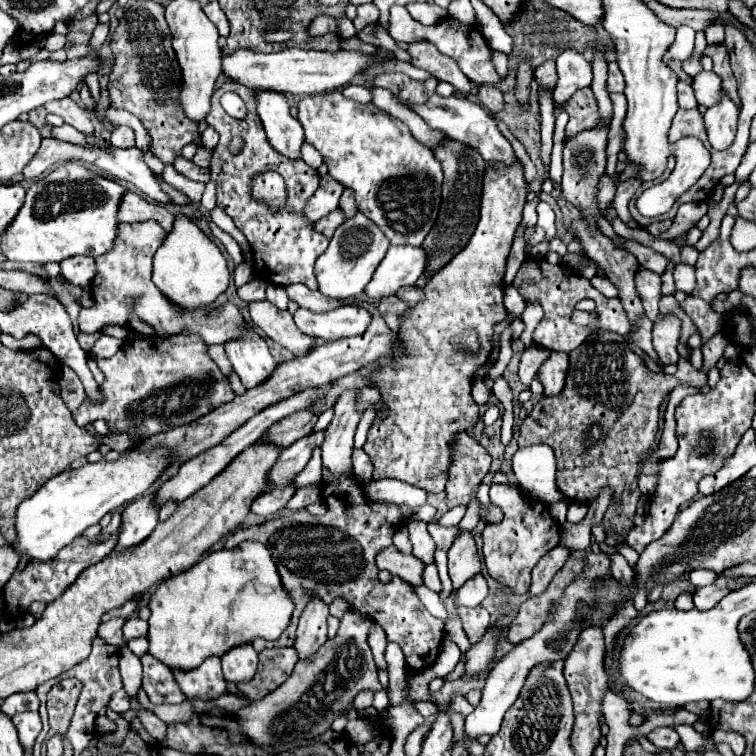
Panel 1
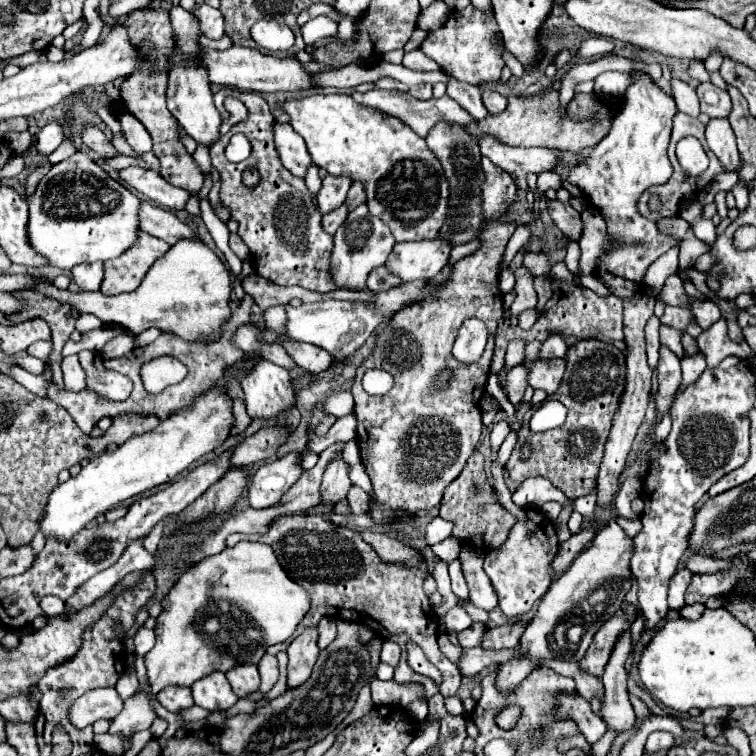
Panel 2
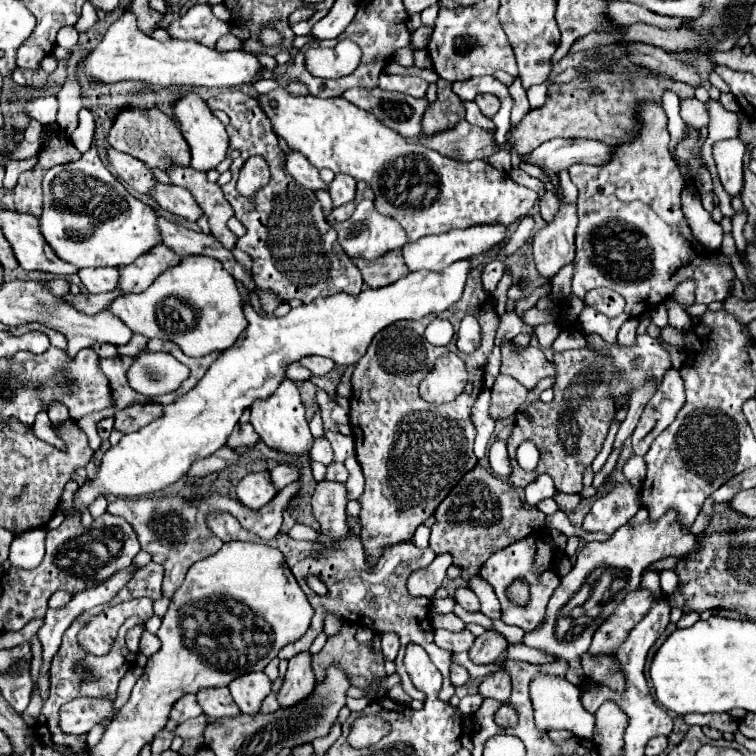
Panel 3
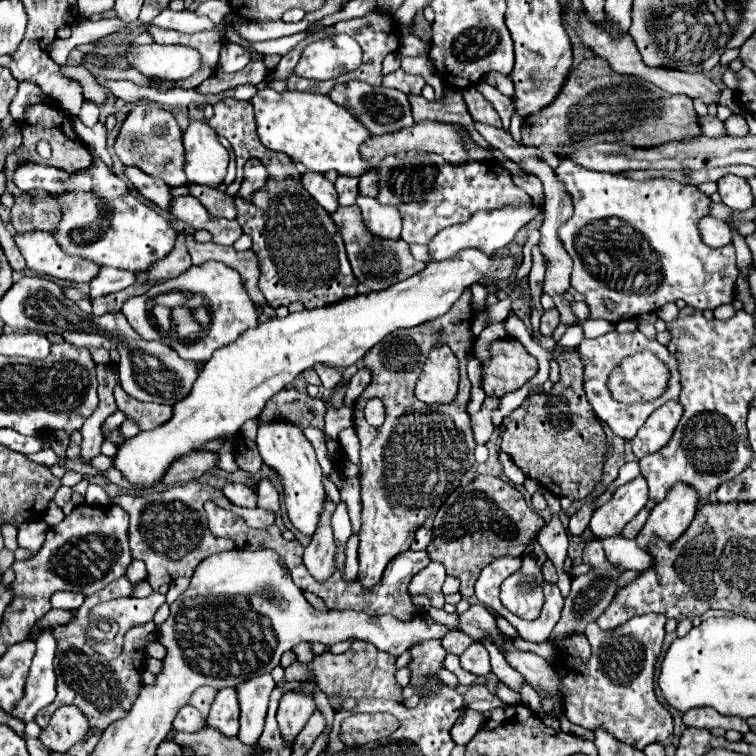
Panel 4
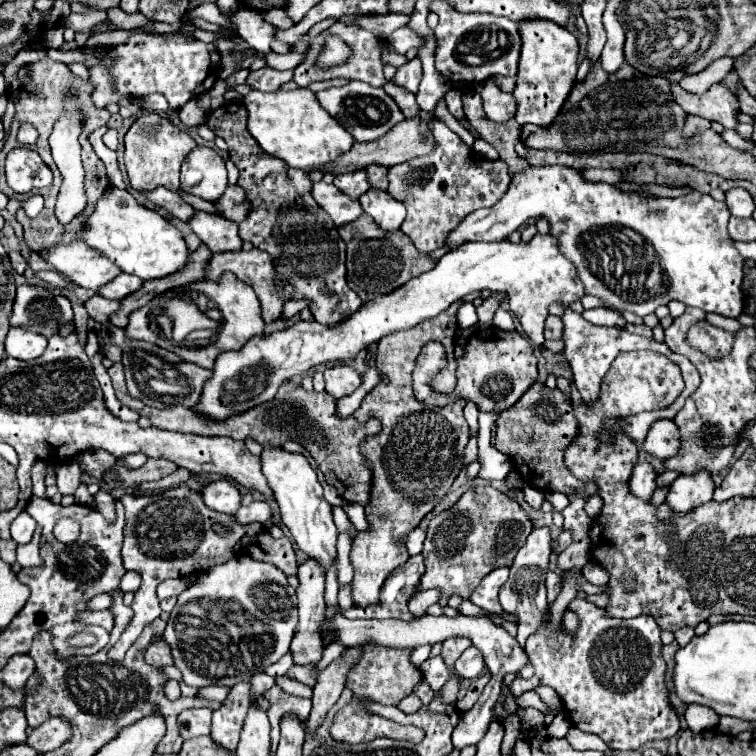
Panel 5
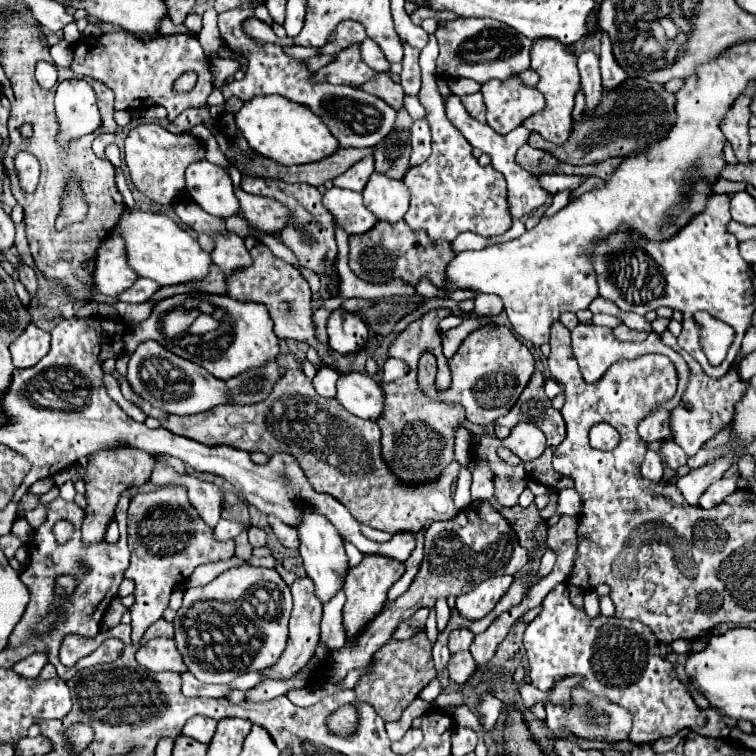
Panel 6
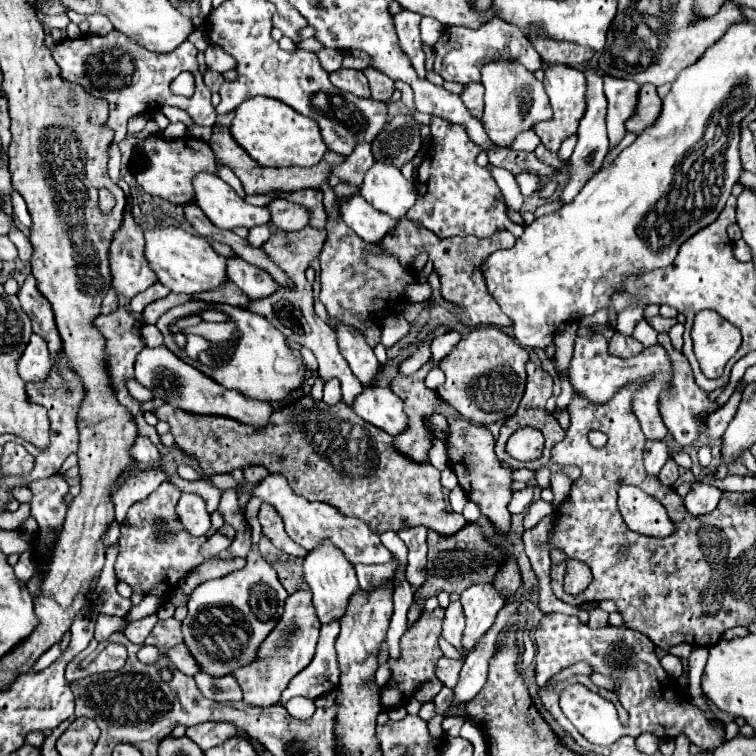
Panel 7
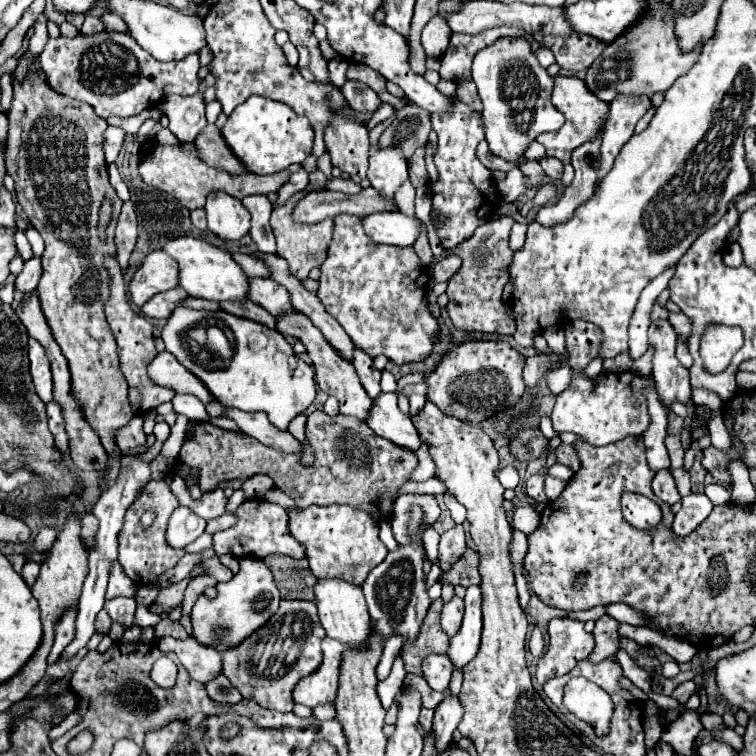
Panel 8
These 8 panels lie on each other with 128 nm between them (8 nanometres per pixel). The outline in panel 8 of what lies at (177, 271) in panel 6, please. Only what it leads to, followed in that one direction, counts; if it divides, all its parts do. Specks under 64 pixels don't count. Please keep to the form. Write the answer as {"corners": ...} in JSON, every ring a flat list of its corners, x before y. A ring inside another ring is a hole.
{"corners":[[180,236,174,240,168,240,164,244,164,252,172,258,178,260,180,264,180,286,194,298,206,298,206,300,216,300,216,302,240,302,248,298,248,288,250,288,250,278,244,274,244,270,236,264,236,260,208,244,202,238,192,238,192,236]]}

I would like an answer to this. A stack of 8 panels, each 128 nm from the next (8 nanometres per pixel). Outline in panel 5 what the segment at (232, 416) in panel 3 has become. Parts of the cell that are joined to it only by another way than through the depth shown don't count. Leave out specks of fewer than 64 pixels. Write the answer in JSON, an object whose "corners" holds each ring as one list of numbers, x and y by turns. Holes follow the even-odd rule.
{"corners":[[550,232,536,234,530,242,518,244,512,244,508,240,492,244,466,242,460,248,450,250,446,256,442,256,434,270,412,278,396,292,376,296,374,300,366,302,356,314,334,328,326,328,316,320,300,320,276,334,254,336,240,352,220,354,214,366,214,376,206,382,200,404,194,410,212,420,224,420,232,414,246,412,258,404,272,400,284,380,306,376,312,366,322,362,350,360,360,350,368,348,380,338,396,330,408,330,426,318,434,318,444,312,452,302,470,292,480,292,482,288,508,294,510,312,522,324,526,336,538,346,544,344,544,322,548,318,548,306,554,302,568,306,576,300,582,300,582,296,586,294,574,264,564,258,558,248,558,240],[286,348,290,348,290,354,280,354]]}

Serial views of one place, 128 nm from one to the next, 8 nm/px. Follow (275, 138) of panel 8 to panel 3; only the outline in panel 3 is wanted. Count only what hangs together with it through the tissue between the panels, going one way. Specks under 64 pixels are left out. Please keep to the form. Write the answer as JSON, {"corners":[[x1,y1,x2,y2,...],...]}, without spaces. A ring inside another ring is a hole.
{"corners":[[276,88,268,94,260,94,258,104,270,118,276,136,282,138,290,150,304,154,312,166,318,170,330,168,336,174,342,172,356,180,366,180,376,194,376,210,398,220,404,226,410,242,416,242,426,234,442,234,454,228,470,228,472,224,482,222,500,222,508,226,524,218,528,210,538,202,536,192,518,186,506,172,496,170,490,162,456,162,422,144,408,144,398,132,386,128,370,112,362,112,344,98,318,98,312,94,294,96,282,88]]}

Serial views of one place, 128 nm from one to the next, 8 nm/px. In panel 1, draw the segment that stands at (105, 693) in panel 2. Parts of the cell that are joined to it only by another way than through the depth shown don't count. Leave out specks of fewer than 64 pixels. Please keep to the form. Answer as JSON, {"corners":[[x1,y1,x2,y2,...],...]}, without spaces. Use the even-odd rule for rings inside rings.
{"corners":[[124,690,114,692,112,698,110,698,110,702,108,702,108,708,112,708,112,710,118,712,118,714,130,710,130,698,128,698,128,694,126,694]]}

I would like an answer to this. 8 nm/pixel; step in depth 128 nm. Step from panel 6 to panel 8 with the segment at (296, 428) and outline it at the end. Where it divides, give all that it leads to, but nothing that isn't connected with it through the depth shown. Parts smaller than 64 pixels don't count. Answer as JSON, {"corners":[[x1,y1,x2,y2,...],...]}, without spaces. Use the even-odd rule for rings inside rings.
{"corners":[[318,412,318,418,308,418,306,438,316,450,316,462,310,468,300,464,300,456,276,452,252,436,198,422,194,436,186,440,180,450,180,460,200,468,202,492,212,492,212,488,224,480,248,480,256,474,266,474,302,508,346,504,368,512,376,522,392,516,396,492,408,482,410,472,418,464,416,454,376,436,366,422,342,414,328,416],[458,524,452,530,444,532,440,538,440,562,456,562,466,550,464,542,464,528]]}

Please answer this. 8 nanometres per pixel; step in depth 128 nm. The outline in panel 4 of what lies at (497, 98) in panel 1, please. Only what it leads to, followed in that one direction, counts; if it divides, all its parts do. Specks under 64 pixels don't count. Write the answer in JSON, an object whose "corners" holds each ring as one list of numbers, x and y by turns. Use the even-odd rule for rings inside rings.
{"corners":[[464,88,464,102,468,104,468,112,472,114,474,122,482,122,488,126,496,126,502,128,500,118,496,116,496,110,492,110,492,106,484,100,484,96,476,90,476,88]]}

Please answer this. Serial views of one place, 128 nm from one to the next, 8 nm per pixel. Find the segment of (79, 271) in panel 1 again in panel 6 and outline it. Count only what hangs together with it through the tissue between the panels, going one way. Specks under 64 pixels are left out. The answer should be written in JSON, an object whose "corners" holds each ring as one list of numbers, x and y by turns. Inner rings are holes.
{"corners":[[138,278,132,288,128,288,126,292,122,292,118,296,118,300,122,300,122,302,148,302,156,290,160,290,160,284,156,284,148,278]]}

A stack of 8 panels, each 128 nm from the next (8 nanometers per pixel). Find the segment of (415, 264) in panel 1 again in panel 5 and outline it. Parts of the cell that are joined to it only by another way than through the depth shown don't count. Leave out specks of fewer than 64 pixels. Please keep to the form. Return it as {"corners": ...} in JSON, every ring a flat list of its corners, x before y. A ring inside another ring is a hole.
{"corners":[[529,166,512,175,508,192,492,208,476,210,466,216,460,226,450,232,446,244,450,248,458,248,468,240,502,242,506,240,506,234,512,234,520,226,542,216,548,218,550,230,558,238,562,254,576,264,576,270,586,286,586,294,602,298,612,310,628,310,638,316,646,316,670,300,728,318,738,318,744,310,744,262,726,230,730,212,724,202,716,202,712,196,700,192,680,198,642,198,638,192,622,192,604,182,588,182,582,178,580,170,574,168]]}

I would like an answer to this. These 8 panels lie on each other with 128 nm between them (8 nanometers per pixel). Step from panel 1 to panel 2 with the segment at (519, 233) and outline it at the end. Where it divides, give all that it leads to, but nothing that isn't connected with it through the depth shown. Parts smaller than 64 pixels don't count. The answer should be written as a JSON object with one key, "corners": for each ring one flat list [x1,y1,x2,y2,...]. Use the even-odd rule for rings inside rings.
{"corners":[[509,267,504,270,501,270,501,272,499,273,499,289,501,293,504,295,510,292,514,289,514,285,514,272,512,272]]}

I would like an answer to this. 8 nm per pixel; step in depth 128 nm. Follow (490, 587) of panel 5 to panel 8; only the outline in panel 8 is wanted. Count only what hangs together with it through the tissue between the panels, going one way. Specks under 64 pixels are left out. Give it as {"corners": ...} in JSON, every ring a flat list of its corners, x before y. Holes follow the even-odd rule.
{"corners":[[470,586,464,596,464,602,466,602,466,610,460,632,456,632,456,636,450,638,450,648,448,648,448,658,454,668,462,668,466,662,470,662,480,648,480,628,482,628,480,588]]}

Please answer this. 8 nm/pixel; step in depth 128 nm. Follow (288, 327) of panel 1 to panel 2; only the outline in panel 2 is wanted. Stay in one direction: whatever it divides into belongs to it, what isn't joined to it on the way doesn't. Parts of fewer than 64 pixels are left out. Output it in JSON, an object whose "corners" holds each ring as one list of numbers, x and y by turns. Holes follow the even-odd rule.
{"corners":[[274,306,264,312,264,318,266,318,266,328,282,330,286,324,286,310,284,310,284,306],[282,342,288,356,306,372,310,374,320,374,324,370,328,370,334,364,334,358,328,356,328,352,324,352,322,348,316,348,312,344,300,344,300,342]]}

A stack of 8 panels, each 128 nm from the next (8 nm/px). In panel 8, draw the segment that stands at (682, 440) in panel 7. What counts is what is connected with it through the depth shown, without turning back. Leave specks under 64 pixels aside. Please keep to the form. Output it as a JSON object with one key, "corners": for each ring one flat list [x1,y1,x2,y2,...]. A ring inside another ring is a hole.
{"corners":[[668,320,652,322,648,328,648,342,654,348,652,376,656,380,658,394,666,408,672,402,690,402,690,378,688,370,676,360,676,334]]}

